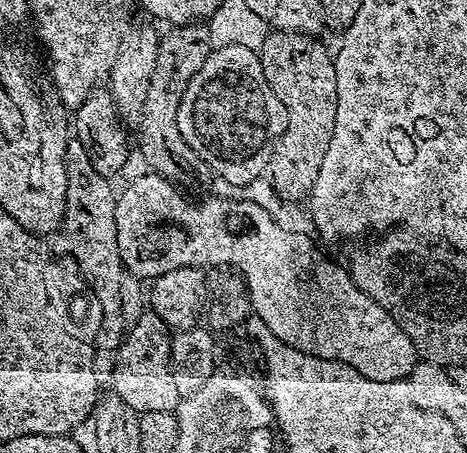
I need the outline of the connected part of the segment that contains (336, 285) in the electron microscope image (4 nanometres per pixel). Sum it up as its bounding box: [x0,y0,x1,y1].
[116,173,418,381]

